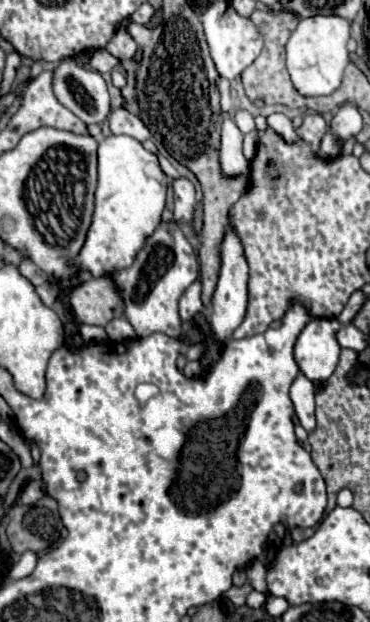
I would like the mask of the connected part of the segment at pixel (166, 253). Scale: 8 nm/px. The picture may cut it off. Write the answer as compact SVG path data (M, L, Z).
M175 220L161 222L155 234L147 236L145 246L135 256L135 262L129 268L109 274L119 298L123 298L123 316L131 322L137 336L149 336L153 332L163 332L171 338L181 334L179 318L179 298L191 282L199 276L197 256L183 236Z

